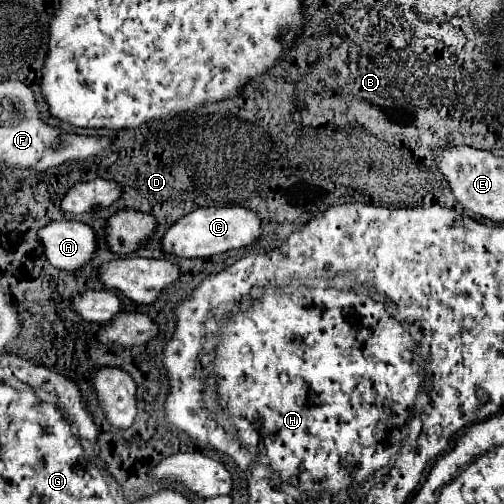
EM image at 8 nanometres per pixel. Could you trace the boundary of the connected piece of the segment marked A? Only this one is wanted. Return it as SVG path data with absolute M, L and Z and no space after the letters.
M52 221L38 231L48 261L62 271L74 273L86 267L96 255L96 233L80 221Z

